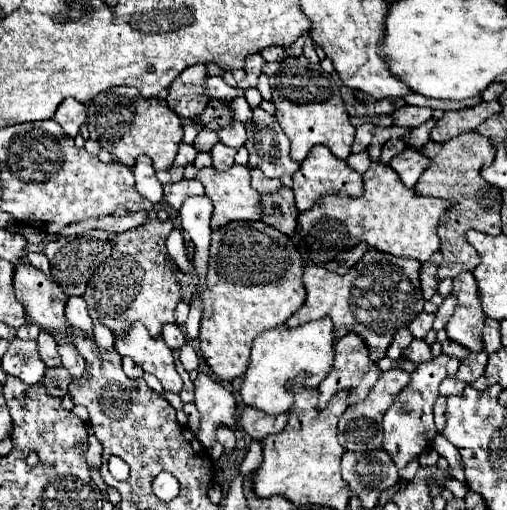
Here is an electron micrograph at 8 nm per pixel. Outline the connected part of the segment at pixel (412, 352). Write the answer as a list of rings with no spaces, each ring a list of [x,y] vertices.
[[[414,339],[412,345],[408,345],[408,349],[404,351],[404,357],[412,363],[424,363],[428,359],[432,359],[432,353],[430,353],[430,347],[426,345],[426,341],[422,339]]]

